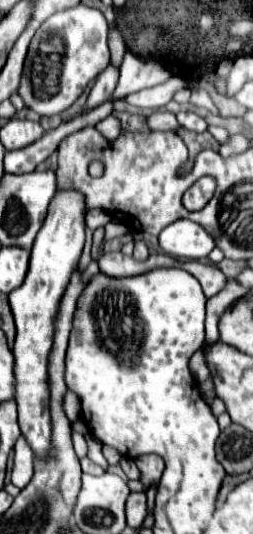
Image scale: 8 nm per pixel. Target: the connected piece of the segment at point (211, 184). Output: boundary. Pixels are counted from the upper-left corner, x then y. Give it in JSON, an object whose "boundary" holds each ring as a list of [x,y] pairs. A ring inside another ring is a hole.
{"boundary":[[[209,175],[197,179],[183,194],[183,206],[189,209],[189,211],[203,209],[203,207],[211,201],[211,197],[213,197],[213,193],[215,193],[215,187],[217,187],[217,183],[215,183],[215,179],[209,177]]]}

